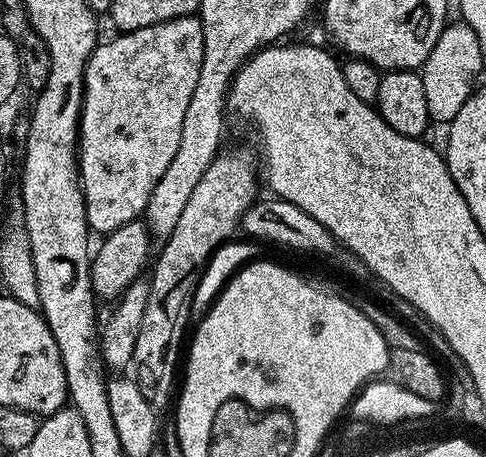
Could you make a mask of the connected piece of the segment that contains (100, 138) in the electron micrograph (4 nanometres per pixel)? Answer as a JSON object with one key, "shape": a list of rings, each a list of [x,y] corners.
{"shape":[[[197,16],[177,17],[152,27],[140,27],[131,33],[119,32],[111,41],[103,40],[92,51],[86,68],[86,98],[82,101],[82,118],[78,121],[78,183],[84,195],[86,222],[95,234],[107,235],[124,227],[125,224],[139,220],[145,214],[146,204],[160,183],[160,175],[168,171],[168,163],[176,156],[176,147],[180,147],[180,131],[184,131],[184,114],[192,100],[192,90],[196,88],[196,79],[200,79],[200,63],[204,59],[204,31]]]}

